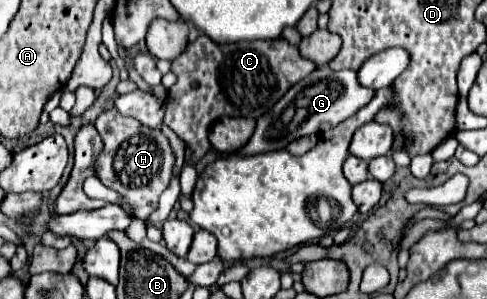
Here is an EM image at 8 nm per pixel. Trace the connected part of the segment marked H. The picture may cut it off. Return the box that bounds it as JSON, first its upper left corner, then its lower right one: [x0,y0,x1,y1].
[95,109,175,221]

